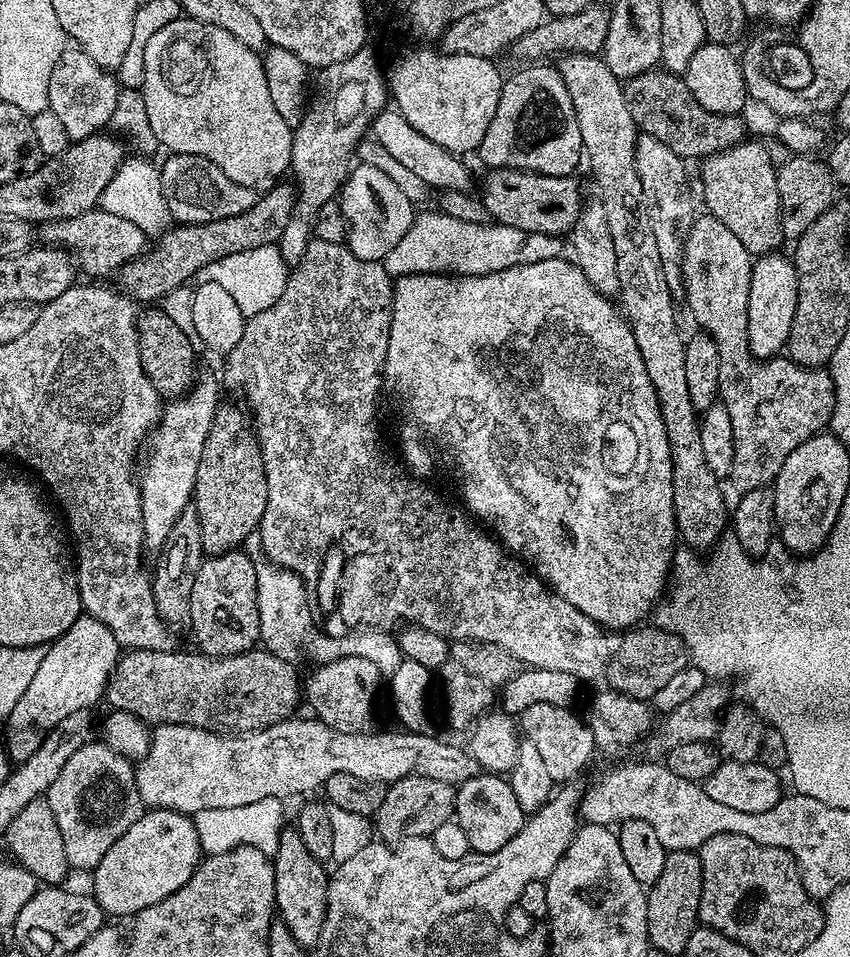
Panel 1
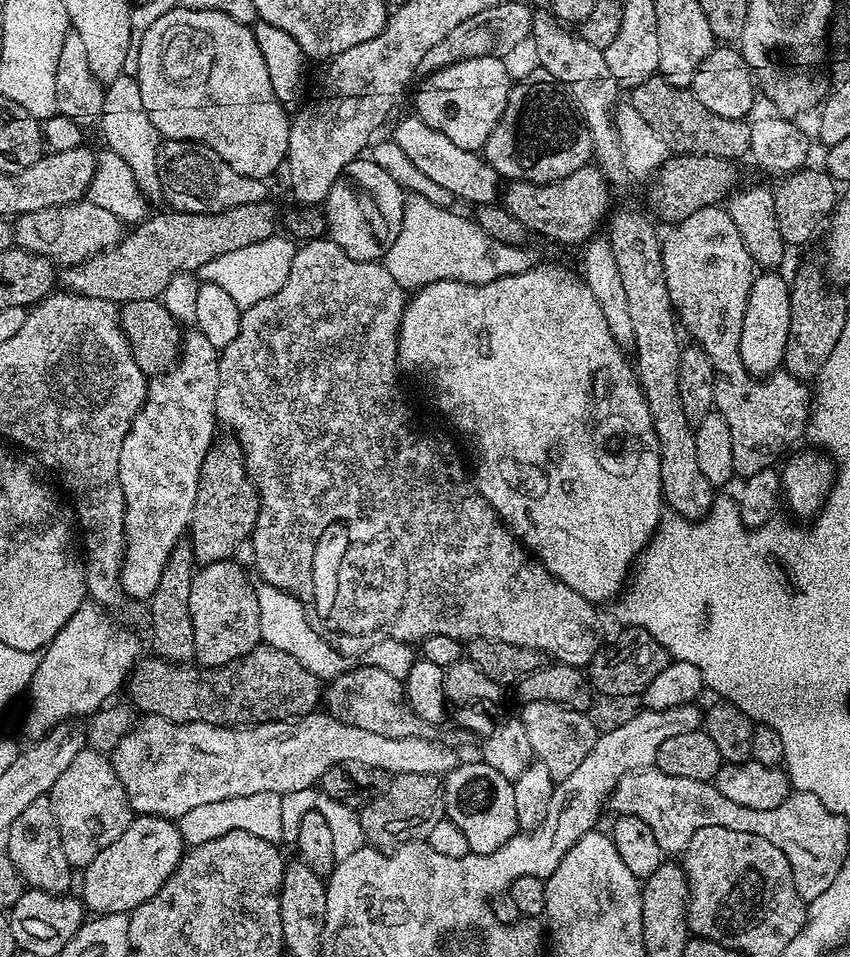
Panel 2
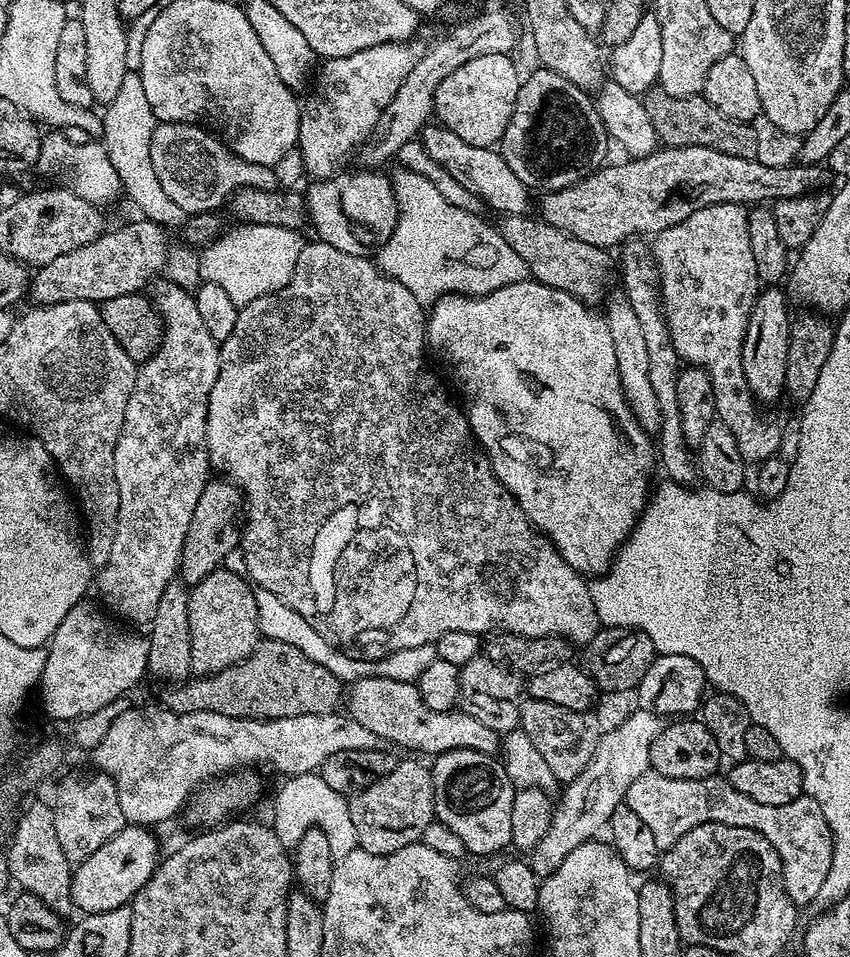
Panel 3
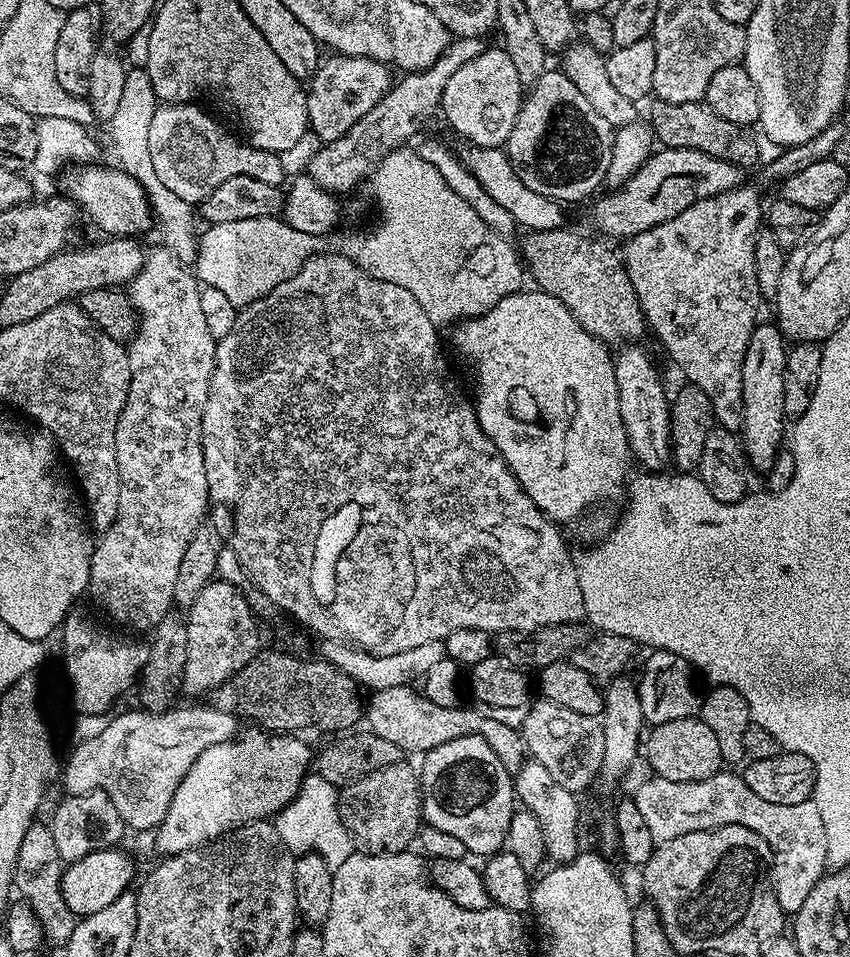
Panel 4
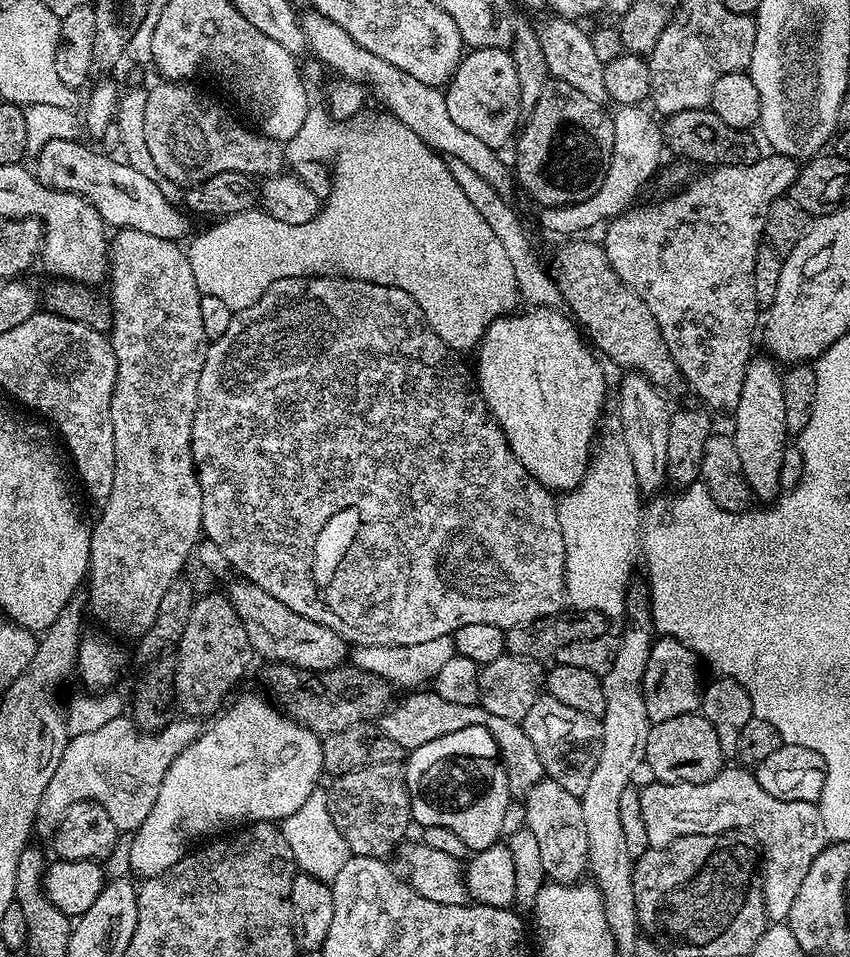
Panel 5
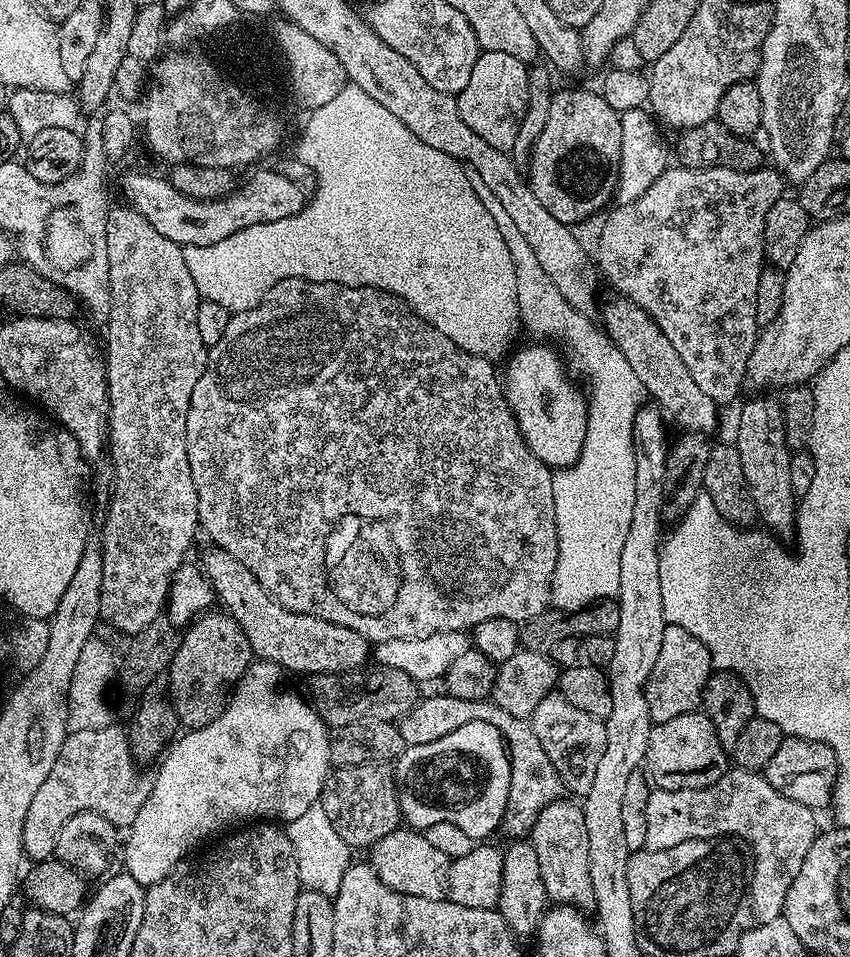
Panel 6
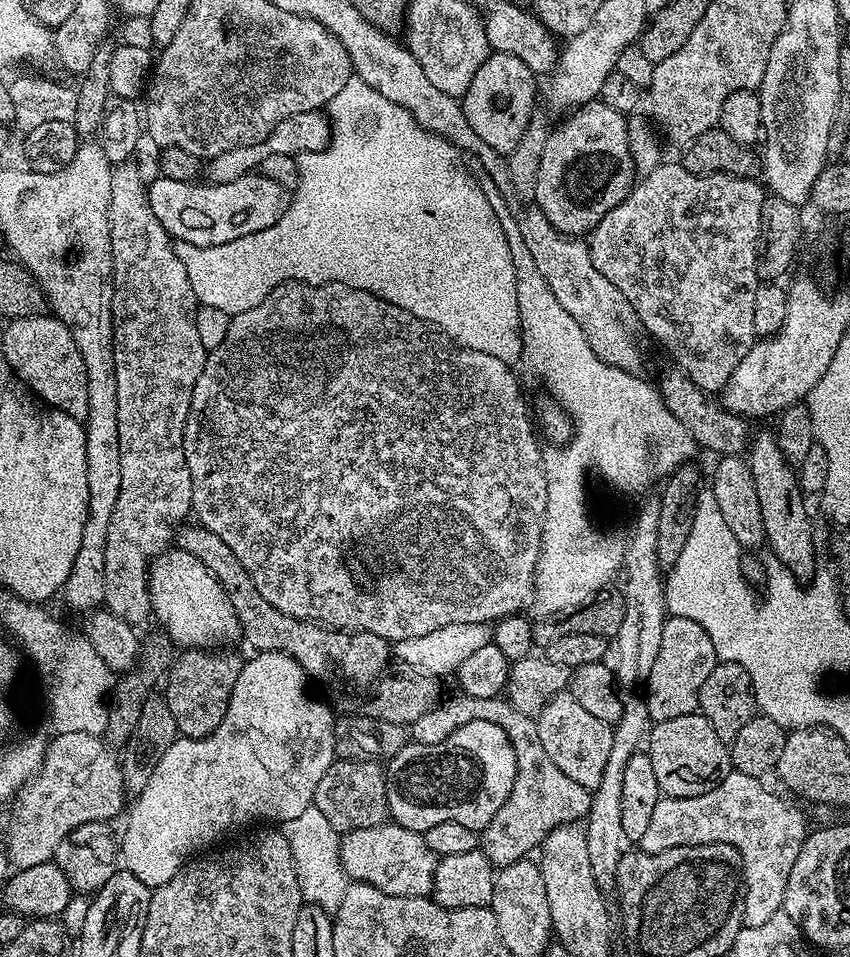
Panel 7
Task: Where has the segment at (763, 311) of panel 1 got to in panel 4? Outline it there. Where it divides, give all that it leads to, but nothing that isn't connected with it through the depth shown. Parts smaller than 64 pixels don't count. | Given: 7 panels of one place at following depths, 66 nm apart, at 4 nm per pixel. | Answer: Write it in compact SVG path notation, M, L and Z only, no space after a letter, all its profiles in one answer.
M757 323L755 330L750 334L750 342L746 346L746 358L742 362L742 443L744 455L749 465L756 468L760 474L767 474L774 466L774 458L781 452L786 440L786 417L784 414L784 389L782 378L786 370L788 348L786 341L775 323Z

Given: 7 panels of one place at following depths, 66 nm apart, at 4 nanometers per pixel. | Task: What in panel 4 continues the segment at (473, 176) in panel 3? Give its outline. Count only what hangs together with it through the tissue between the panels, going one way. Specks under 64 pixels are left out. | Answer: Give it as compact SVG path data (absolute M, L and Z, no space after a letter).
M465 147L465 151L460 154L460 159L468 169L479 180L479 184L483 187L490 198L509 211L510 216L514 218L517 225L524 230L541 232L542 230L554 230L565 227L564 220L565 209L559 201L552 201L545 195L535 194L534 190L526 186L509 161L507 153L500 148L486 147Z

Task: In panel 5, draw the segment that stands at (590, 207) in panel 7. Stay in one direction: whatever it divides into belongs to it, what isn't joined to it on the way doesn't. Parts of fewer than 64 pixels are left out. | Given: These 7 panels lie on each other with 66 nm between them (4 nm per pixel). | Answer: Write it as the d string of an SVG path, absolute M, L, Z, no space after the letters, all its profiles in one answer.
M549 79L548 85L542 90L542 98L538 98L538 106L534 108L534 114L528 116L523 126L519 129L518 135L514 140L514 149L516 148L516 164L514 163L514 176L520 184L545 208L566 207L568 204L584 202L591 196L598 193L602 186L603 179L606 178L607 170L611 164L611 152L614 150L614 126L612 125L612 116L604 113L605 105L599 100L586 98L579 90L574 90L574 86L566 86L566 82L561 80Z

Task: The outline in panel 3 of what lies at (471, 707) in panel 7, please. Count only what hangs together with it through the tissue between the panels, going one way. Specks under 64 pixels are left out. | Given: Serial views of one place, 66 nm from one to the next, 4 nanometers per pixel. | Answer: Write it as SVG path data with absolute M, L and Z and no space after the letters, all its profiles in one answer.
M363 676L360 680L351 681L349 688L352 689L349 692L347 689L346 692L347 715L351 716L354 722L358 722L358 726L366 726L366 730L370 730L370 734L377 736L385 745L397 744L400 748L409 748L412 751L409 753L419 754L421 757L428 756L424 758L435 758L444 752L462 750L463 748L489 754L496 754L501 751L501 733L490 730L490 726L486 726L486 722L478 722L478 718L466 714L463 710L450 712L430 710L422 702L420 689L413 682L398 682L392 678L382 678L381 676Z

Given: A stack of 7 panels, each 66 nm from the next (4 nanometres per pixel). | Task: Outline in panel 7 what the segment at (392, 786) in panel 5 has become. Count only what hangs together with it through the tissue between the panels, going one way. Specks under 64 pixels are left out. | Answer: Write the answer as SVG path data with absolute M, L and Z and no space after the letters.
M343 758L333 760L326 774L322 774L318 790L314 790L312 799L314 807L322 810L322 814L338 834L378 826L389 819L385 769L375 759L356 759L360 760L343 760Z

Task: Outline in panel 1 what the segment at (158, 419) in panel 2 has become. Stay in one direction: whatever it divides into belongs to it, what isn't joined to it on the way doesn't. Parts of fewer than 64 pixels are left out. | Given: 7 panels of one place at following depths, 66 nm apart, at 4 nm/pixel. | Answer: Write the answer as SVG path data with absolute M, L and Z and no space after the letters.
M197 379L191 385L189 400L172 398L163 405L160 419L150 433L152 449L148 461L143 461L139 477L140 501L142 502L142 526L144 527L145 549L163 549L168 543L170 530L178 522L178 514L193 503L192 491L196 485L198 462L202 458L202 446L206 446L206 434L214 422L214 414L222 397L212 380Z

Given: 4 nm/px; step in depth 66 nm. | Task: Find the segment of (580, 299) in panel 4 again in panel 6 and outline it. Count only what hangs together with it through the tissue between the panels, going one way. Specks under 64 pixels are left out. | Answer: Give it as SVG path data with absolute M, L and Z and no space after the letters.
M619 294L613 295L613 300L604 308L603 331L608 333L608 337L614 342L614 346L622 352L634 374L638 374L638 382L642 382L645 393L649 397L653 396L655 407L669 421L677 424L677 429L688 432L698 432L709 434L716 428L716 412L718 406L701 388L694 383L694 377L682 362L682 357L678 355L678 350L674 350L674 345L670 343L670 338L662 334L658 322L642 310L634 301L628 300Z

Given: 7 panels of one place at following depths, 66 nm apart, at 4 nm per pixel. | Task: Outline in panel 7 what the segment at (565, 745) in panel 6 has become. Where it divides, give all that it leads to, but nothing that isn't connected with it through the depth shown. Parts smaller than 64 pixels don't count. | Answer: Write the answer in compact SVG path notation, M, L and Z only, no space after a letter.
M567 690L550 698L535 721L538 738L546 754L550 754L550 762L554 762L566 778L574 778L578 786L594 790L602 780L602 770L606 770L606 758L610 758L612 728L594 718L594 714L589 714L579 702L574 702Z

